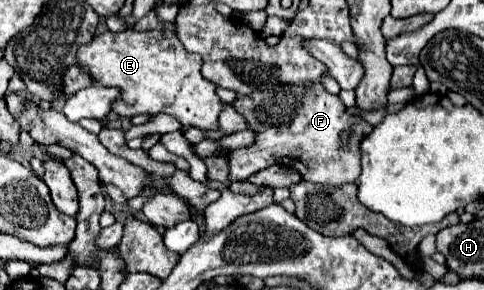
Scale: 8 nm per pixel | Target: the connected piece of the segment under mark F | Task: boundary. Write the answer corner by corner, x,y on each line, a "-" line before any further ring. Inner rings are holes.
274,87
274,91
260,91
256,95
238,97
234,107
240,115
244,115
248,119
250,129
256,133
256,143
252,147
246,147
246,149
236,149
228,155
228,159
230,159
230,179
232,181
244,181
252,173
262,171
262,169
266,169
274,163
294,167
302,175
302,179
312,181
312,183
330,185
330,187
342,187
346,183
356,183
358,181
356,179
358,173
360,173
358,143
364,139
364,135
368,135
372,131
372,125
368,125
366,121
356,119
350,113
346,113
346,107
344,107
344,103
340,101
338,95
330,95
324,87
314,87
314,95
310,95
310,91
306,91
304,87
-
344,129
354,131
348,145
342,145
342,141
340,141
340,133

